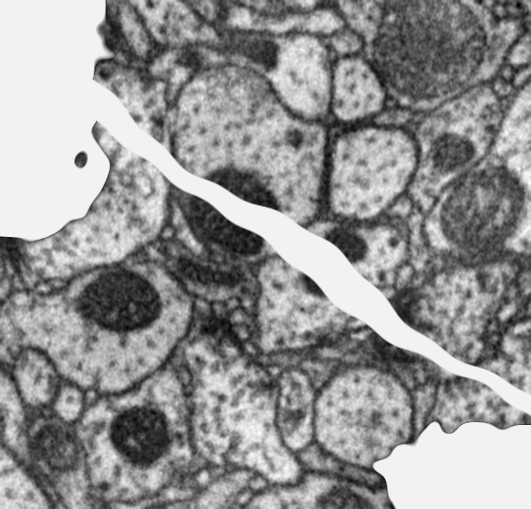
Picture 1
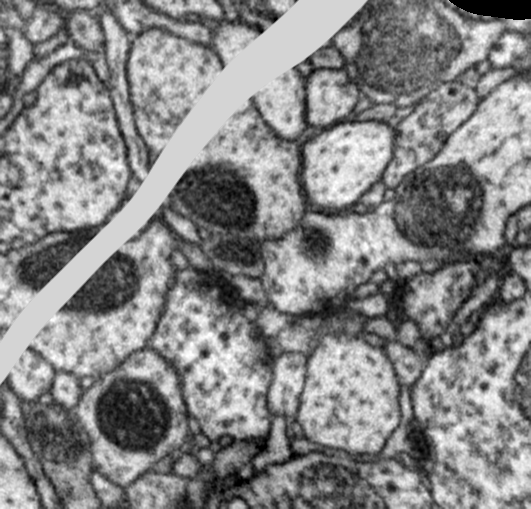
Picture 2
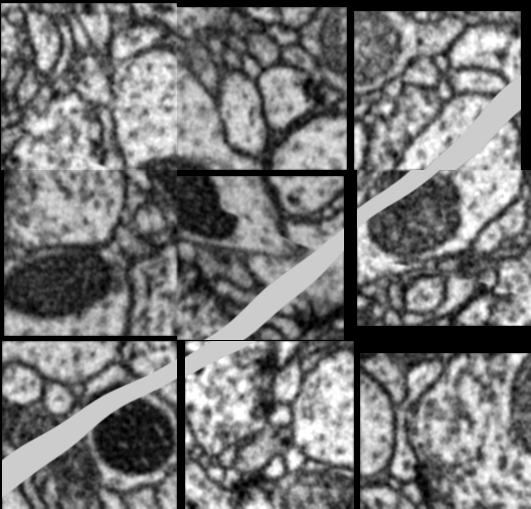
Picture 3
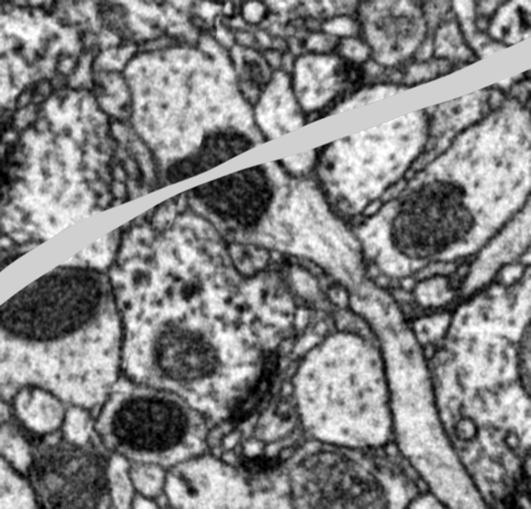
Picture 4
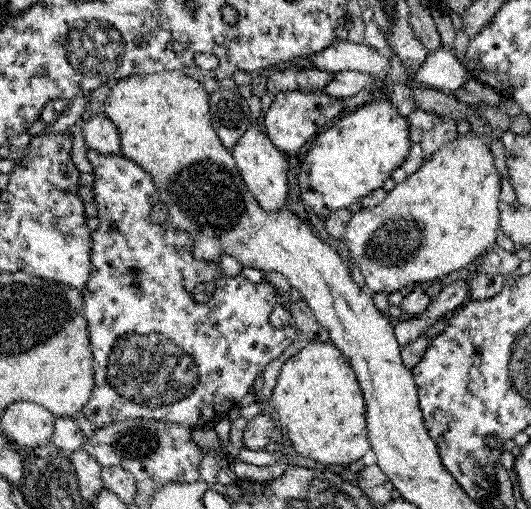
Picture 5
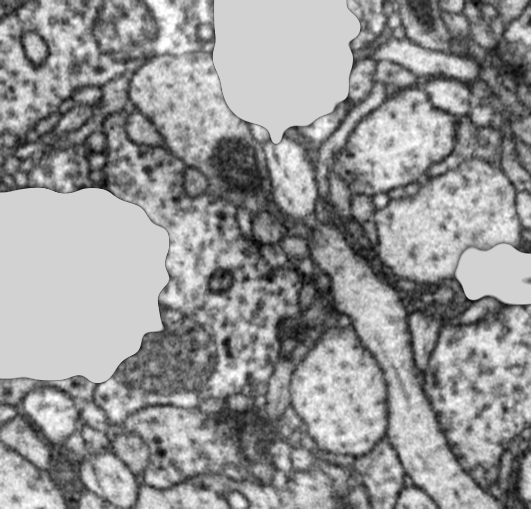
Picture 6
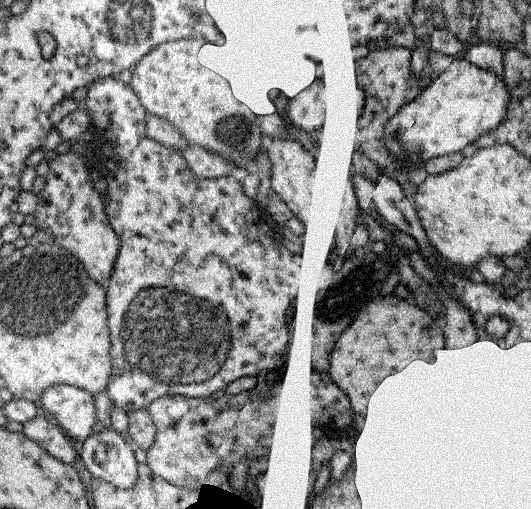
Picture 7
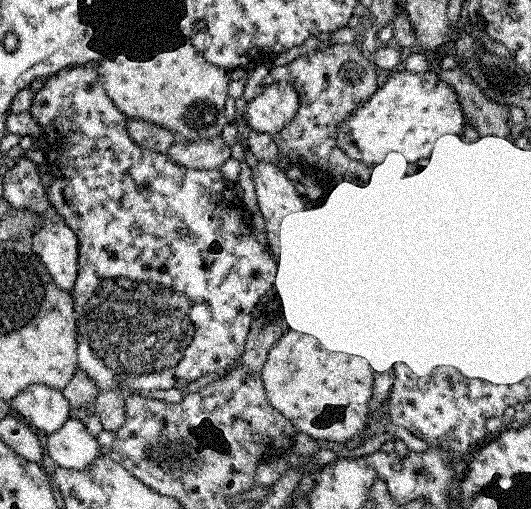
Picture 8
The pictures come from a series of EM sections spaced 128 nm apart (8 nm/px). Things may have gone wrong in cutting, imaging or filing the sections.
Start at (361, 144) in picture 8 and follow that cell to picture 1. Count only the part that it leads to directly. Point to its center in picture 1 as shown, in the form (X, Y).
(370, 169)

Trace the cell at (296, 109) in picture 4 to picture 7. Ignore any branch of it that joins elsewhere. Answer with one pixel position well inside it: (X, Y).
(299, 181)

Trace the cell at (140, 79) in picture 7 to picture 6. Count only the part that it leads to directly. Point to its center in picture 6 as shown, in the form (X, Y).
(198, 104)

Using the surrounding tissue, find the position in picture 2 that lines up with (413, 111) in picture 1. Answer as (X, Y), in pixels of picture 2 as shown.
(381, 111)

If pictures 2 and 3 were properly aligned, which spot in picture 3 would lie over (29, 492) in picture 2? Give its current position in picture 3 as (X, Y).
(25, 508)

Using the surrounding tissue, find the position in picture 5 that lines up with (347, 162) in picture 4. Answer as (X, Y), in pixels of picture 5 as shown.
(313, 170)

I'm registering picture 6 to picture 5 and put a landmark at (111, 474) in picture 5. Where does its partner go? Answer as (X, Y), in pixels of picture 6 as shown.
(124, 453)

